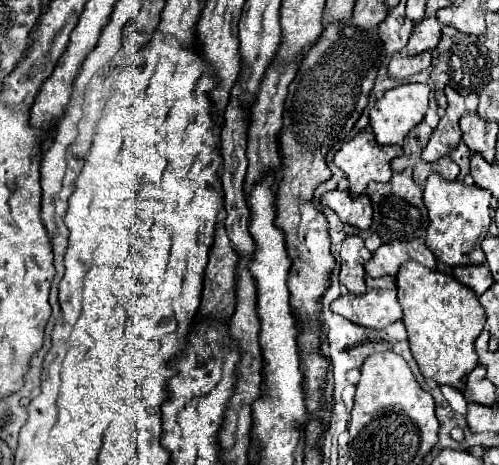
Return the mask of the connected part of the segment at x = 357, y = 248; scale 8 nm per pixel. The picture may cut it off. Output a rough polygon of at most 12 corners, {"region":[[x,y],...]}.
{"region":[[363,238],[341,242],[339,282],[351,294],[365,294],[365,262]]}

